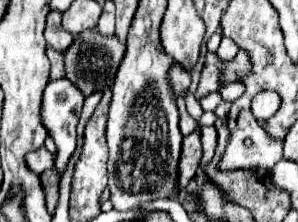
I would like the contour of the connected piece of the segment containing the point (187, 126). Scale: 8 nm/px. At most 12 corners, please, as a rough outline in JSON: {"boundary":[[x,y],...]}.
{"boundary":[[178,98],[182,136],[192,134],[198,122],[186,112],[184,98]]}

